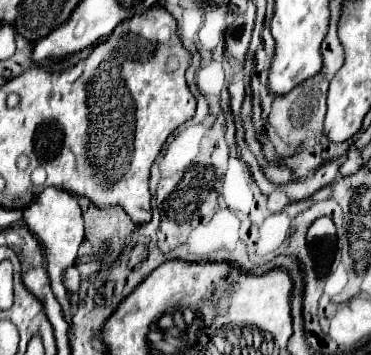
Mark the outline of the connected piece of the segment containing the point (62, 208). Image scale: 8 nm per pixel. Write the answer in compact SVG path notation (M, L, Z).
M47 187L41 191L41 195L23 209L23 219L27 223L27 227L31 229L31 233L39 239L43 251L45 251L45 263L47 263L47 271L49 271L49 279L51 279L51 289L57 297L57 301L63 307L63 315L65 321L69 323L69 331L73 333L73 321L71 321L71 305L69 305L69 297L67 297L67 289L61 281L63 271L75 263L77 259L77 249L83 243L83 215L81 215L81 207L77 203L75 197L71 197L67 191L57 189L57 187Z

